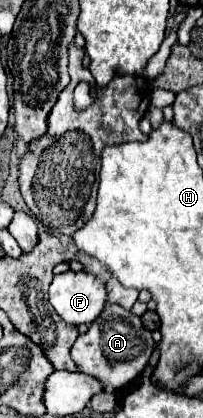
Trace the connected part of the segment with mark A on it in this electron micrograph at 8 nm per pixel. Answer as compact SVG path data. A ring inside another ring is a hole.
M106 303L100 317L94 323L90 323L88 333L76 339L72 347L72 361L76 363L78 371L96 377L104 389L120 389L144 371L152 355L152 347L152 333L144 329L140 317L134 317L120 305Z

